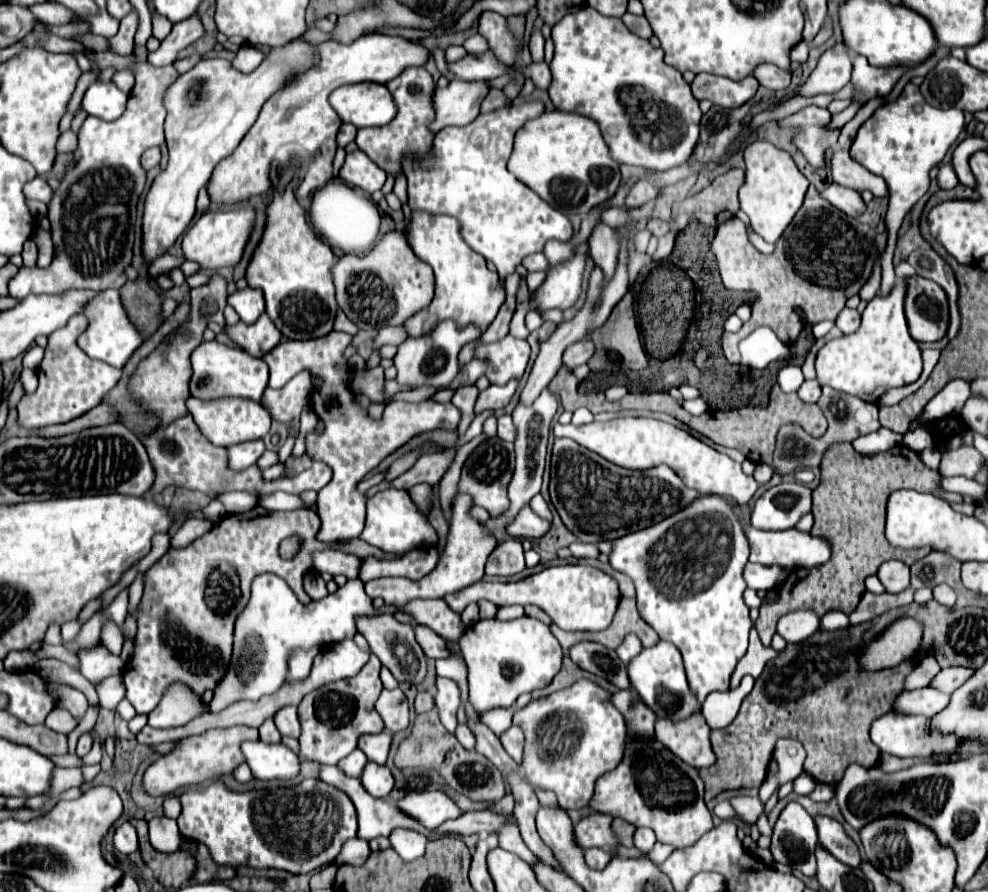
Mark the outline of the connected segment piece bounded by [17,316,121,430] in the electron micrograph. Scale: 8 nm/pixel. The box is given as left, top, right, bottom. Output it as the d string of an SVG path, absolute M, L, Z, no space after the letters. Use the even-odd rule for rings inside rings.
M71 318L63 330L57 330L55 334L49 336L49 344L45 348L45 358L39 366L39 388L35 394L27 394L19 400L17 404L17 422L21 428L33 430L33 428L43 428L51 424L63 424L73 418L79 418L81 414L89 412L95 408L105 394L115 388L115 384L121 380L121 370L99 362L91 360L79 346L77 338L87 330L87 318Z

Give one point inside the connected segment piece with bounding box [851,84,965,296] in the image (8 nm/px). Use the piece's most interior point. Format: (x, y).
(901, 142)

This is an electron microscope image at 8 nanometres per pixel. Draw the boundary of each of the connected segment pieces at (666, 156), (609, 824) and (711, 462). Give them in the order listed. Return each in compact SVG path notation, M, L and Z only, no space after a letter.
M591 6L561 18L553 26L551 36L555 42L555 56L549 64L553 74L549 98L555 110L581 114L599 122L603 138L611 150L611 158L619 164L661 172L687 162L699 142L699 122L703 112L699 110L699 102L691 94L691 88L683 76L663 62L661 48L653 48L649 40L629 32L621 18L603 16Z
M593 812L585 818L581 818L575 826L573 826L573 834L575 834L575 844L583 850L587 848L603 848L609 854L617 856L617 846L619 840L613 832L613 818L609 814L599 814Z
M615 418L609 422L591 422L583 426L575 424L555 424L555 438L573 438L577 444L591 452L597 452L605 460L635 470L647 470L659 464L667 464L687 486L699 490L701 494L723 494L737 500L737 504L749 504L759 484L753 476L743 474L741 464L733 462L729 456L713 450L705 442L697 440L689 432L675 428L671 424L653 418Z

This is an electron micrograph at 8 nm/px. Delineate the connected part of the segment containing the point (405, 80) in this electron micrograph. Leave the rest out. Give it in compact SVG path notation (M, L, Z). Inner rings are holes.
M405 68L397 78L387 82L395 104L399 106L399 114L387 126L381 128L361 128L357 132L357 146L373 162L377 162L383 170L397 176L401 172L401 158L407 154L427 154L433 142L433 134L427 130L427 118L431 118L431 90L435 88L431 74L425 68Z

